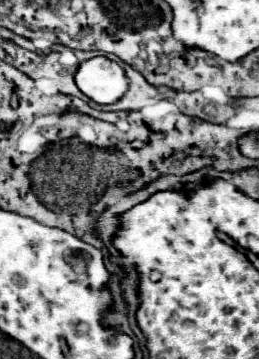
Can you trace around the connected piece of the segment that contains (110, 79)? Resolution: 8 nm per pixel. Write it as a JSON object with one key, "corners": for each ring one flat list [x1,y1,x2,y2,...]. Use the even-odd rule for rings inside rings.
{"corners":[[96,56,82,62,76,74,76,84,98,104,114,104,128,90,124,68,106,56]]}

